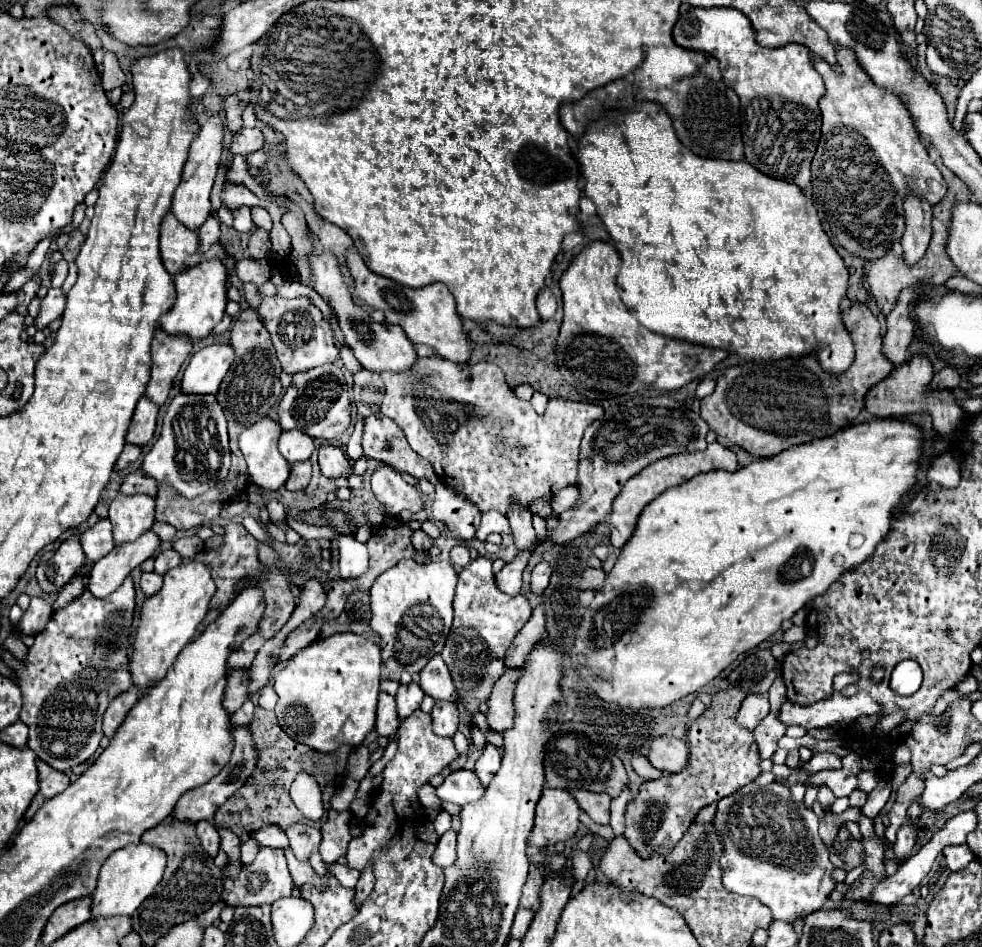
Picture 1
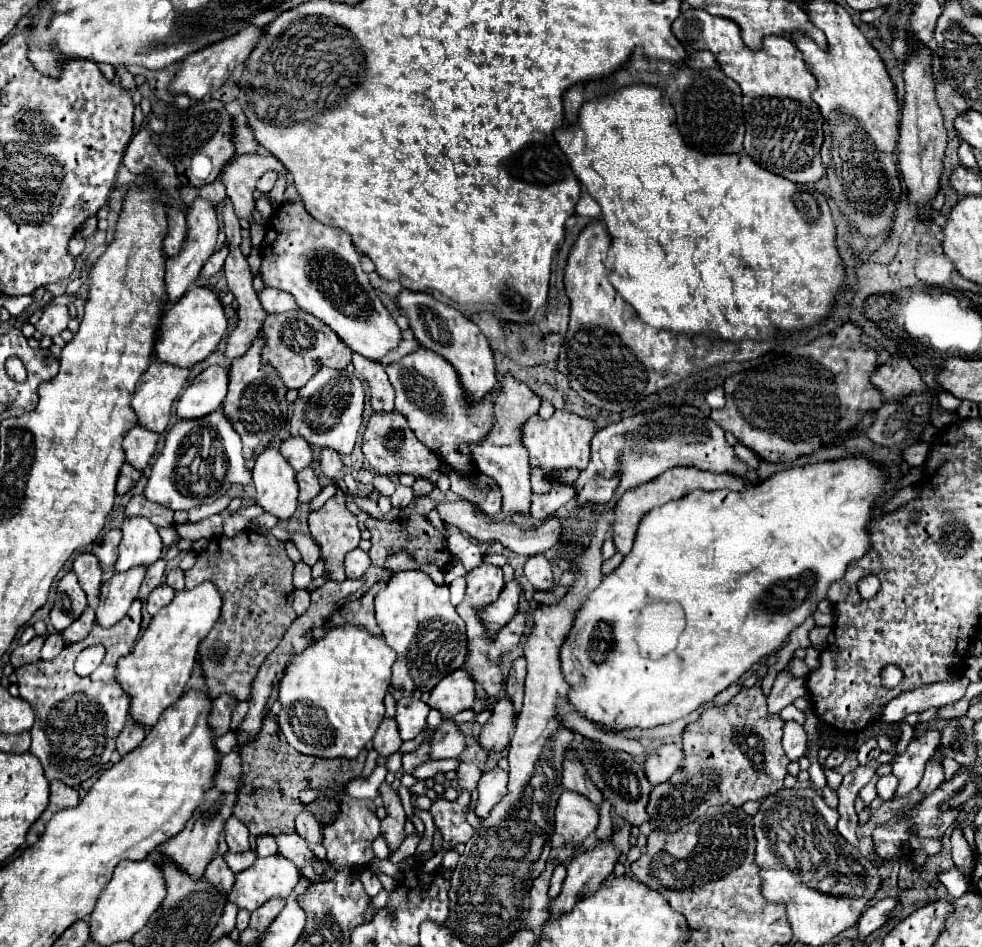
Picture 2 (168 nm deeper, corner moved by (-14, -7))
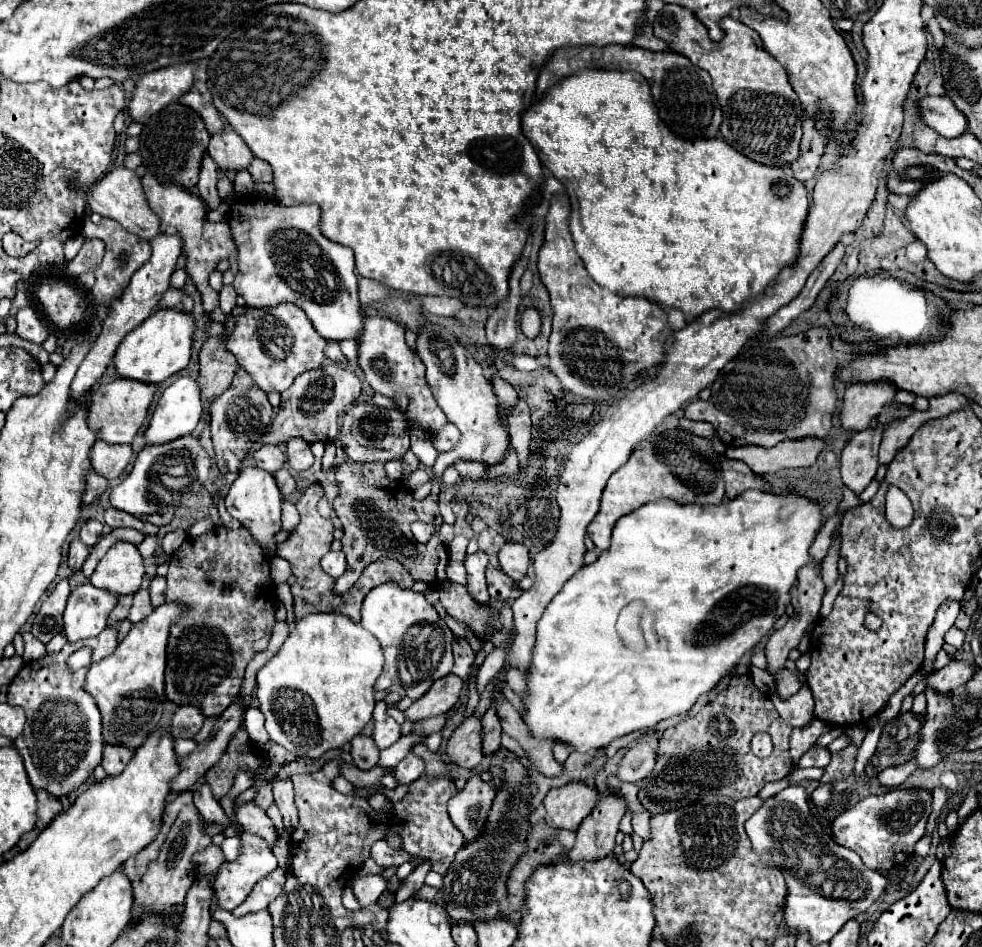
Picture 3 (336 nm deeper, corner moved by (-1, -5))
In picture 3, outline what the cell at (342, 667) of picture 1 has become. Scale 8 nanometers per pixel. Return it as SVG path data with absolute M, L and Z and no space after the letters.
M320 612L302 620L288 618L288 638L280 650L258 670L256 696L266 718L270 738L302 758L320 758L328 750L342 748L370 722L374 710L374 682L382 672L382 648L370 632L340 612Z

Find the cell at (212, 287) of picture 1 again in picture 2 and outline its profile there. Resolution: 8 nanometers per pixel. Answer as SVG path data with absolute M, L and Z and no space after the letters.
M193 286L179 302L171 302L167 306L167 314L163 316L161 336L155 344L155 356L161 362L171 362L175 366L193 366L213 354L227 330L225 306L219 300L215 288L211 286Z

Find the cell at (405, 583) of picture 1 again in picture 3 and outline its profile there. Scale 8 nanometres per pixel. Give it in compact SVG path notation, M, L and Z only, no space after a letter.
M392 582L370 590L362 602L360 624L380 640L386 656L384 670L376 680L374 690L400 686L408 698L418 700L438 678L450 674L454 666L454 634L420 592L402 590Z

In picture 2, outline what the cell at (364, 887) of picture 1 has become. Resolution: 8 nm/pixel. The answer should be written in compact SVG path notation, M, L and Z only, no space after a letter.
M383 782L381 788L379 788L379 792L385 798L385 810L387 810L385 820L381 820L381 836L387 840L387 846L395 852L395 848L399 848L401 842L405 840L405 822L407 822L407 816L403 812L403 806L399 802L397 792L393 792L389 784Z

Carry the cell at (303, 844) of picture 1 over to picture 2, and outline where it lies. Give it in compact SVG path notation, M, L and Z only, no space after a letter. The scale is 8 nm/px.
M301 814L295 820L295 828L297 834L305 840L305 842L313 842L313 844L321 844L323 840L323 826L311 816L311 814Z

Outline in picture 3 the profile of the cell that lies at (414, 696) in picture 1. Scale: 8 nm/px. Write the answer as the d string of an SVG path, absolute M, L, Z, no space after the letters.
M378 702L376 704L374 714L372 714L372 720L374 720L372 740L376 742L378 750L390 748L400 738L400 724L392 716L388 716L384 702Z

